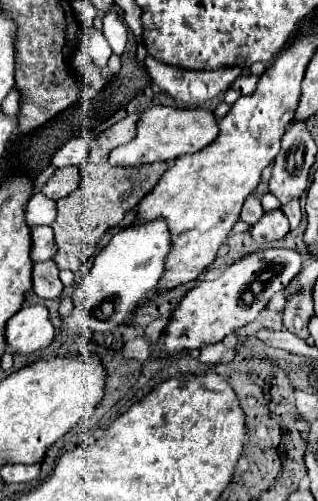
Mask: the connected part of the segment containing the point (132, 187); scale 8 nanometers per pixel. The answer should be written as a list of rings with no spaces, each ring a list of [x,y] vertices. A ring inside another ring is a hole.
[[[132,113],[126,119],[112,125],[110,129],[102,131],[98,137],[94,137],[90,141],[90,155],[94,157],[88,159],[90,163],[86,165],[86,171],[90,167],[90,173],[84,175],[80,187],[74,193],[70,193],[64,199],[58,199],[58,215],[52,223],[54,239],[58,247],[54,255],[54,263],[58,265],[58,269],[78,271],[82,263],[92,259],[98,251],[98,241],[102,233],[108,227],[118,225],[124,219],[126,211],[138,205],[138,201],[158,183],[158,179],[168,169],[166,163],[152,163],[140,167],[112,167],[108,163],[108,153],[112,151],[112,147],[122,145],[124,139],[130,139],[132,133],[136,133],[136,121],[138,121],[138,113]]]

